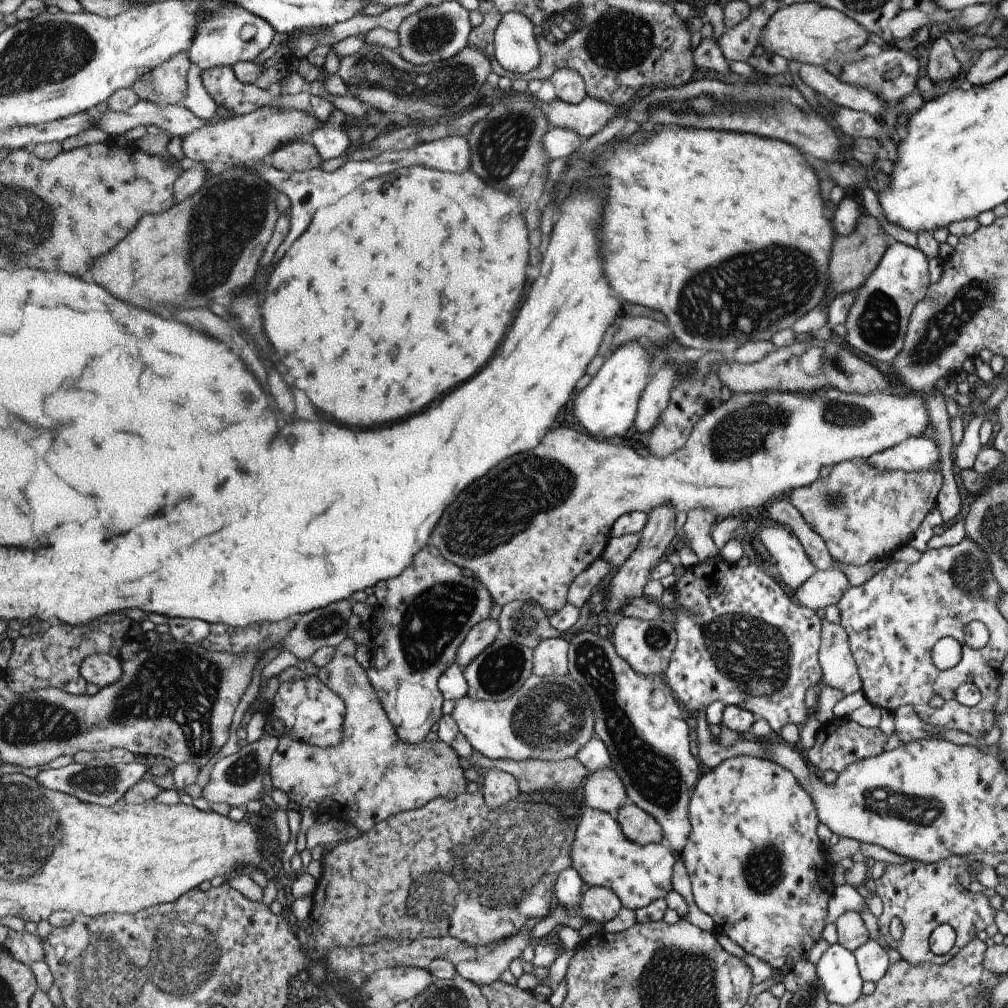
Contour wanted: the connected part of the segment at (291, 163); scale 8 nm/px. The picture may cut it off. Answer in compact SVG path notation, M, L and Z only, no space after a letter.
M299 140L289 146L283 146L279 152L273 154L273 166L289 174L319 170L323 160L325 158L321 156L319 148L307 140Z

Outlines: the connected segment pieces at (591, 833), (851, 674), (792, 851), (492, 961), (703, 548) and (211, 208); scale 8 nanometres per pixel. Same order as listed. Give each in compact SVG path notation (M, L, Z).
M587 808L583 810L581 818L577 820L575 840L573 840L573 854L575 870L583 878L589 888L607 888L619 900L621 906L639 910L649 906L655 900L665 900L667 894L673 890L673 866L675 858L671 850L663 848L661 844L647 844L637 846L625 838L619 822L601 810Z
M827 620L821 622L821 646L819 646L819 666L821 666L821 686L831 686L843 690L845 696L861 690L861 676L851 654L849 636L839 624Z
M729 758L697 780L687 814L691 832L679 854L691 882L695 906L717 922L717 932L769 964L775 972L787 972L799 960L805 960L825 928L827 900L835 890L835 866L827 860L825 848L815 834L819 824L815 804L795 776L773 760Z
M563 904L555 906L555 914L551 914L551 918L545 918L537 926L533 926L529 930L523 930L515 938L505 940L503 944L499 944L493 950L487 950L485 956L481 956L473 962L459 964L457 966L459 974L463 974L465 978L477 982L479 986L491 986L491 984L499 982L503 978L503 974L509 972L511 962L515 962L515 958L523 956L525 946L529 942L533 942L531 938L547 936L555 924L567 924L569 916L573 916L573 912L569 912Z
M689 510L687 512L687 522L683 524L685 538L689 540L689 548L697 554L699 564L707 562L709 558L715 558L719 554L711 532L717 522L717 516L707 510Z
M247 166L215 172L195 196L187 198L185 202L177 202L177 206L169 212L145 216L111 254L93 264L93 280L95 284L109 288L119 300L141 308L151 308L153 304L157 306L161 302L183 308L209 308L211 300L225 300L225 296L245 288L251 278L255 278L267 246L275 238L273 232L283 218L277 210L277 192L277 186L267 182L261 174L251 172Z

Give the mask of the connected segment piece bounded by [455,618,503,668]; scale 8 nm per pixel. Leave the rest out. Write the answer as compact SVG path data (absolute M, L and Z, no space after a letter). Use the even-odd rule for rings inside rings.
M493 618L475 626L467 636L467 642L459 648L459 658L455 664L461 664L463 668L467 668L479 654L483 654L491 644L495 644L495 640L499 640L501 632L503 632L501 622Z

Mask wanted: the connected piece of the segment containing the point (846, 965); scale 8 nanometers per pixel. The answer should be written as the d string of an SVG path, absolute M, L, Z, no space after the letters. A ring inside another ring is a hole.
M833 944L825 950L825 954L815 964L817 982L831 1004L851 1006L861 994L861 974L857 968L857 960L853 952L843 948L841 944Z

